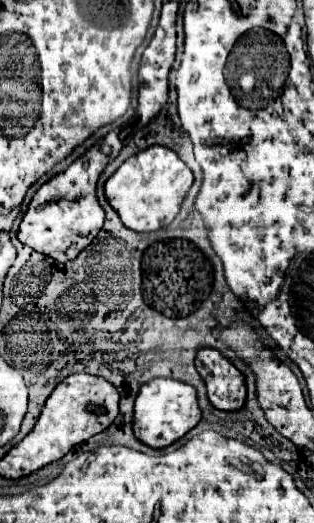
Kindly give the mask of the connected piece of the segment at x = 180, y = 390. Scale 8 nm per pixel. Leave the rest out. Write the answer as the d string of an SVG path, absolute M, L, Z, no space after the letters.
M154 378L144 384L136 396L134 404L134 436L150 448L166 448L172 442L180 440L200 422L200 408L196 400L196 390L190 384L172 380L172 378Z

